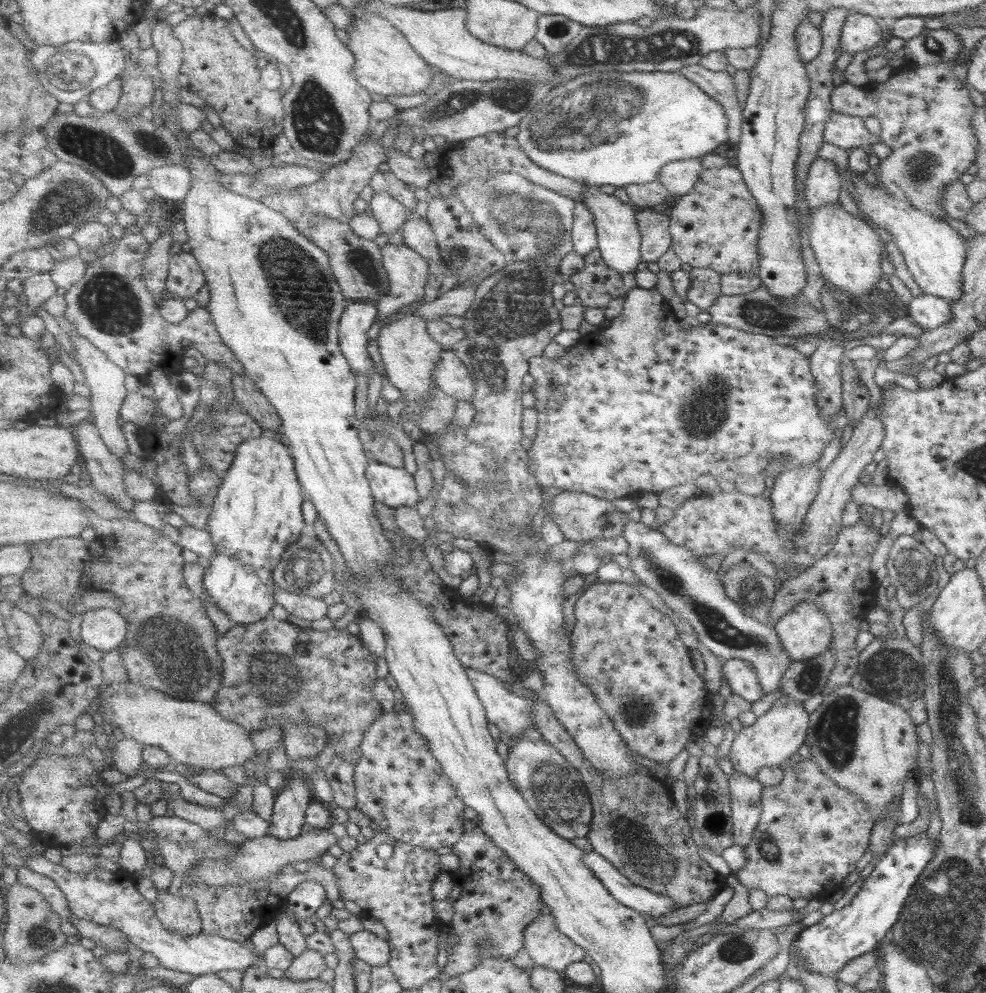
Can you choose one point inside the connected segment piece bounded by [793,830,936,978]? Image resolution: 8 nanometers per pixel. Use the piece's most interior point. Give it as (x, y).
(826, 947)

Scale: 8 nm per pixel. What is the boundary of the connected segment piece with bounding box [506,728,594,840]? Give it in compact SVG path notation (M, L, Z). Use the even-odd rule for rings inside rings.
M529 728L513 739L506 768L509 778L528 805L553 829L553 832L569 840L587 838L592 830L594 808L586 782L561 754L560 749L545 741L541 732L536 728Z

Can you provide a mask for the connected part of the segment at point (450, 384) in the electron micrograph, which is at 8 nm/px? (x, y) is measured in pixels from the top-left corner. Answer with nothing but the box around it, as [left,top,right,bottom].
[434,350,476,401]

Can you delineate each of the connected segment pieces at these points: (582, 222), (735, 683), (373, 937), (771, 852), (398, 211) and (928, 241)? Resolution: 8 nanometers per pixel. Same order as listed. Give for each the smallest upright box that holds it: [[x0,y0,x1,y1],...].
[[572,201,600,258],[722,658,763,703],[352,930,392,967],[732,758,874,900],[369,192,410,234],[840,170,965,302]]

